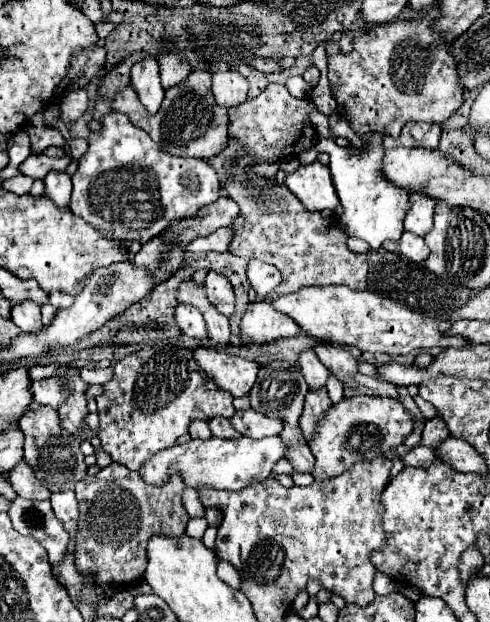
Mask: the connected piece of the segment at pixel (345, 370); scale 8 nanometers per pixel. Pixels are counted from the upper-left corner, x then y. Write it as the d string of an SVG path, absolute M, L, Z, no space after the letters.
M319 341L313 349L319 357L319 361L329 369L333 371L333 375L339 379L339 381L345 381L345 379L353 379L357 375L357 359L343 347L337 347L337 345L331 345L327 341Z

